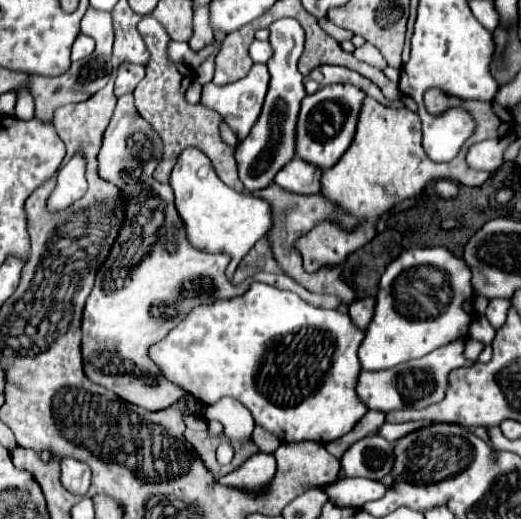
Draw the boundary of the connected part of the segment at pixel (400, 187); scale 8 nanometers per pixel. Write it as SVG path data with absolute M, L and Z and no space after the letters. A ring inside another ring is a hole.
M366 98L360 118L358 118L358 130L354 136L354 142L346 150L346 154L328 170L322 174L322 194L348 210L350 214L360 218L360 226L354 232L342 232L332 222L320 222L316 228L312 228L306 236L302 236L296 242L296 248L304 254L312 252L316 244L332 244L332 260L342 262L348 254L362 248L366 242L370 242L376 236L374 222L388 212L398 202L416 196L428 182L432 180L452 180L464 186L482 186L492 172L474 170L466 164L466 152L462 150L454 160L436 164L432 162L426 152L422 150L422 130L420 130L420 118L416 112L408 108L388 108L376 102L374 98ZM372 108L378 108L374 116L374 132L372 132Z

